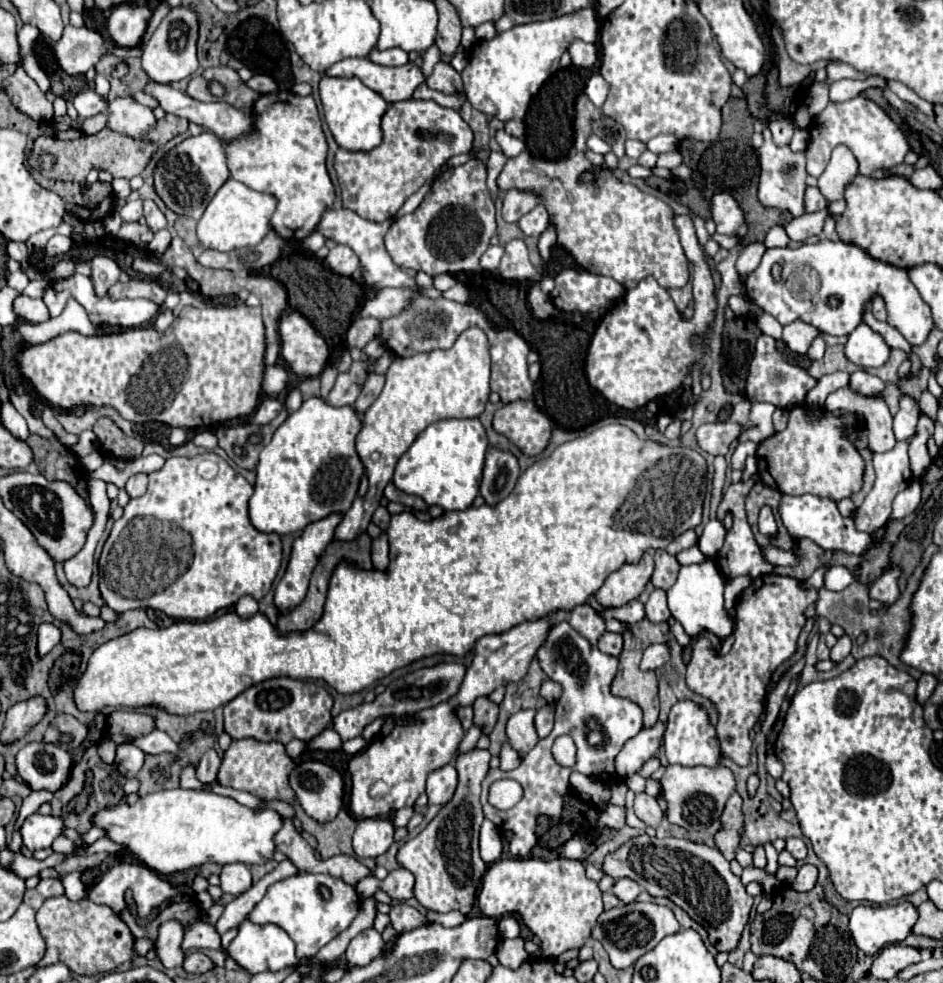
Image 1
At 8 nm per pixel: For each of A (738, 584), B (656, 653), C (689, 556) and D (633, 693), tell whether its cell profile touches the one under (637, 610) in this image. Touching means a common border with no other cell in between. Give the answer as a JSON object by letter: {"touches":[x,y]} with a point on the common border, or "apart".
{"A":"apart","B":"apart","C":"apart","D":{"touches":[634,623]}}

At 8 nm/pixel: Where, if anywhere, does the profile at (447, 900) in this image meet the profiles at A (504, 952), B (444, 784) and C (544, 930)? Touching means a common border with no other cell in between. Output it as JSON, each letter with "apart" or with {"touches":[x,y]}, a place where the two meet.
{"A":"apart","B":{"touches":[456,786]},"C":{"touches":[480,885]}}

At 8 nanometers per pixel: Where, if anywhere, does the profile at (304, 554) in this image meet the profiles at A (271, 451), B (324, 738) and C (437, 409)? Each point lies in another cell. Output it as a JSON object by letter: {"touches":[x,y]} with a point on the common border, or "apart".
{"A":{"touches":[322,518]},"B":"apart","C":{"touches":[338,524]}}

